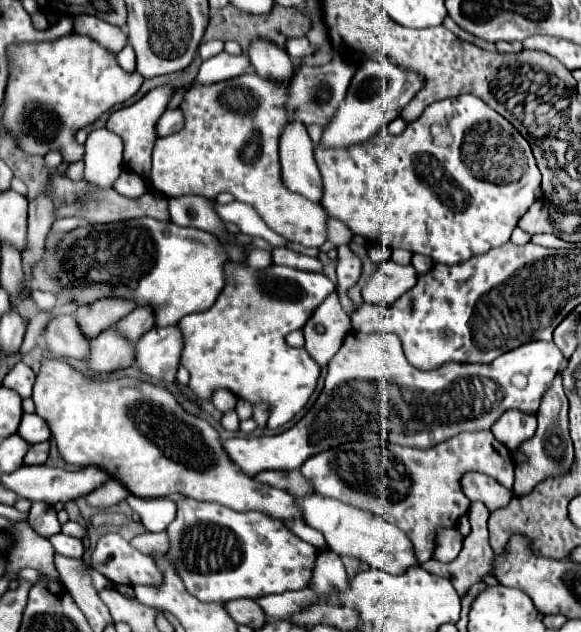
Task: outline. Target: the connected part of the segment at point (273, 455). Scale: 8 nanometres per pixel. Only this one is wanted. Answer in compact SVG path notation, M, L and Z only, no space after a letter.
M353 331L347 335L339 353L329 361L325 387L319 399L315 401L315 405L307 411L307 415L299 423L295 423L289 431L279 433L279 435L229 439L223 445L229 457L233 459L233 463L237 463L251 477L261 471L269 471L269 469L281 469L281 471L299 469L309 457L325 449L331 449L335 445L353 441L353 435L357 439L381 437L389 443L427 449L441 441L447 441L449 437L461 431L491 429L493 421L507 409L519 409L523 413L537 413L541 395L545 395L545 391L551 387L553 377L563 367L563 361L565 357L561 351L557 351L557 345L553 345L553 341L533 341L509 353L503 353L489 365L447 363L435 371L419 371L407 363L397 335L393 333L355 333Z

